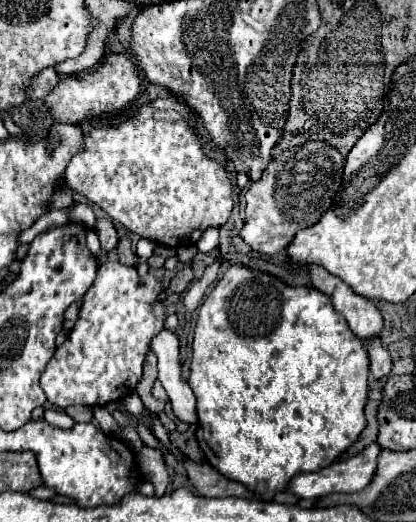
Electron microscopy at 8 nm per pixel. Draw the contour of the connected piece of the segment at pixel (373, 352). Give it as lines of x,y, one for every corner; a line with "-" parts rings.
370,340
364,346
366,346
368,356
370,356
370,372
372,372
372,376
376,380
388,376
390,370
392,370
392,358
390,358
388,350
384,350
382,342
380,340

